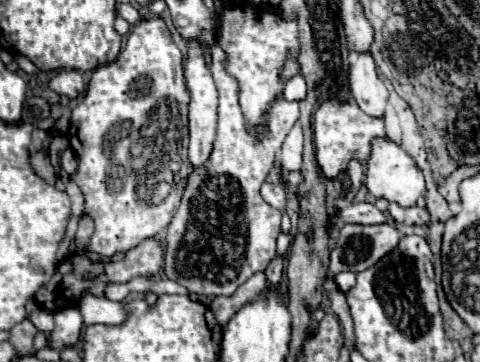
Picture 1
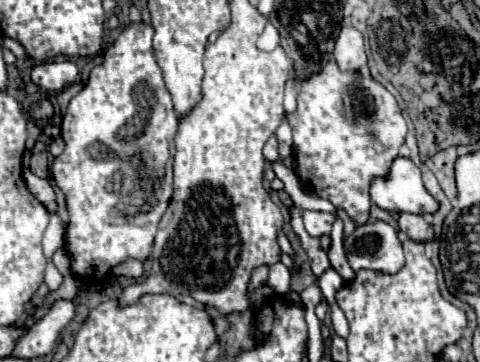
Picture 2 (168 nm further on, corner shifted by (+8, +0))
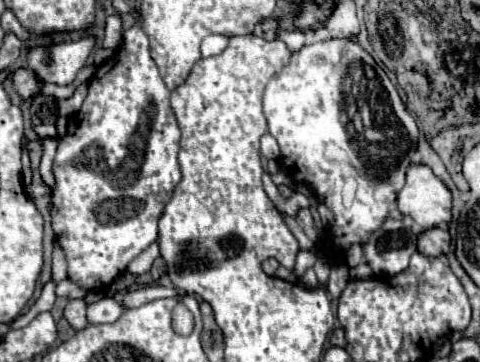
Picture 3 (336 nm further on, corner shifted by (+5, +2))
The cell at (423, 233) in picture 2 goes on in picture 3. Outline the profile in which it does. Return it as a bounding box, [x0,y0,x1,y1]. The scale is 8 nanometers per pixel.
[417,228,451,258]

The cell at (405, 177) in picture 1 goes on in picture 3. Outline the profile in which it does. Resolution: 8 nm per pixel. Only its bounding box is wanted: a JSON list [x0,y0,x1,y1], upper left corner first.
[397,164,451,230]

